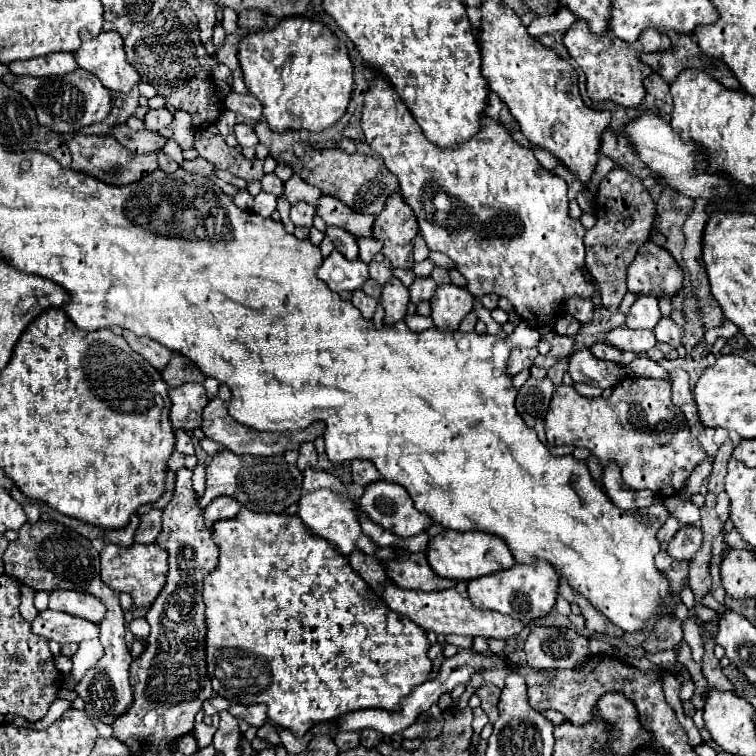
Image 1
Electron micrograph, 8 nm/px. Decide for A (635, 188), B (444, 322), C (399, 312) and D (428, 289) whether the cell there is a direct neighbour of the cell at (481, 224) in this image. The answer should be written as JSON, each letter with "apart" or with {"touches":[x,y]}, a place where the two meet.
{"A":{"touches":[583,238]},"B":{"touches":[470,293]},"C":"apart","D":"apart"}

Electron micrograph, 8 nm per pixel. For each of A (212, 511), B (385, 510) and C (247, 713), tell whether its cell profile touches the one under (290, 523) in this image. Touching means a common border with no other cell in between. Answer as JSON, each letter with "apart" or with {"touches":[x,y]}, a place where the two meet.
{"A":{"touches":[226,518]},"B":"apart","C":{"touches":[255,703]}}

